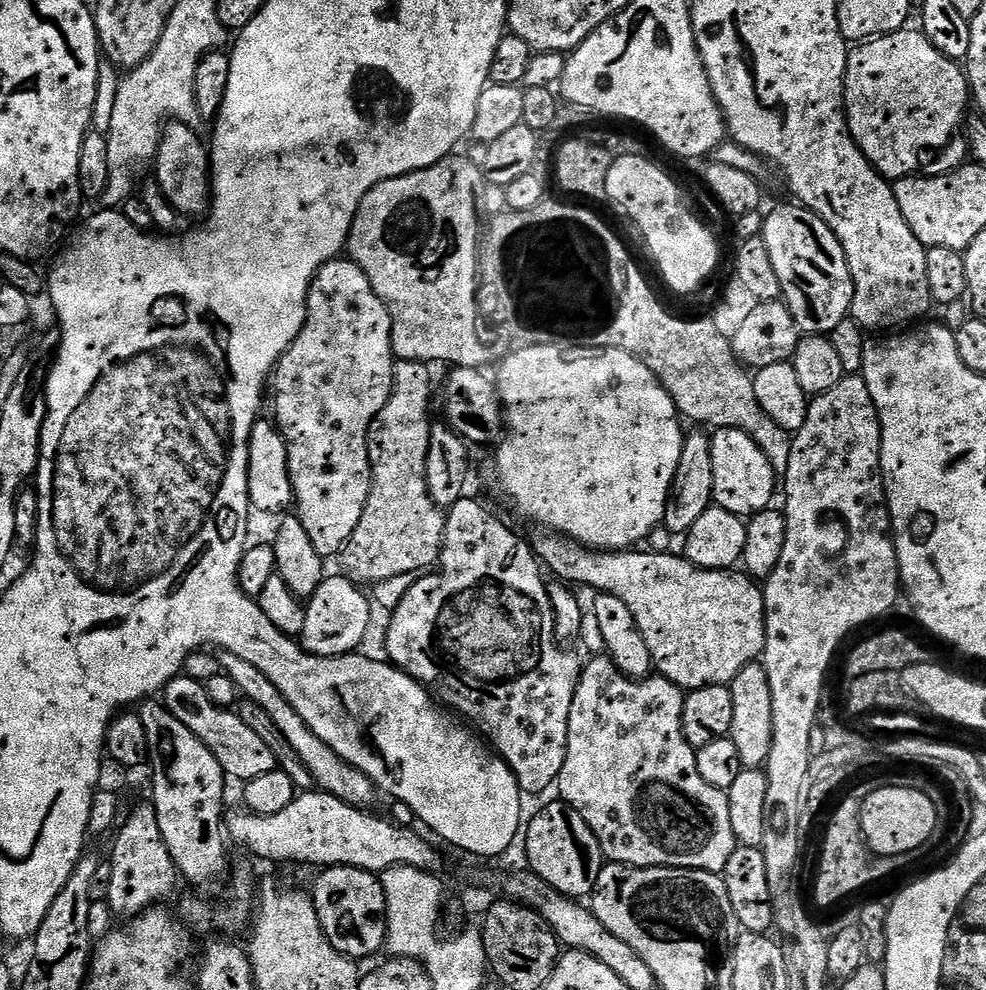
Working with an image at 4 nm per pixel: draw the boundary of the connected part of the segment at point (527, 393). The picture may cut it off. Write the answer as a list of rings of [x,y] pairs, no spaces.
[[[530,344],[527,346],[517,347],[517,352],[512,352],[504,361],[499,361],[500,369],[494,372],[494,383],[496,389],[500,392],[500,402],[504,410],[504,426],[502,435],[495,445],[496,457],[492,460],[492,476],[496,479],[496,488],[525,516],[528,520],[533,520],[536,524],[541,524],[541,529],[551,530],[553,533],[568,537],[569,540],[576,540],[579,544],[583,544],[585,548],[594,548],[602,552],[619,552],[621,550],[631,549],[639,542],[647,541],[648,535],[654,529],[661,527],[664,519],[664,511],[666,510],[666,502],[672,495],[672,483],[674,482],[674,474],[678,470],[678,458],[682,458],[682,446],[684,445],[684,437],[686,435],[685,425],[682,423],[682,417],[676,411],[674,402],[670,398],[668,391],[660,384],[660,379],[653,374],[650,369],[644,365],[643,360],[639,360],[634,354],[630,354],[626,350],[618,350],[617,348],[573,348],[571,346],[561,346],[559,344]]]

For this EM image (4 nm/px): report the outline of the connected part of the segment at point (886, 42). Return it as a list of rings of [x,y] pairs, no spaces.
[[[901,30],[892,32],[889,36],[877,36],[871,40],[857,43],[855,47],[849,51],[848,65],[846,66],[846,78],[844,79],[844,114],[848,117],[848,129],[854,138],[854,142],[862,150],[862,154],[870,163],[876,167],[876,171],[889,181],[895,182],[903,180],[905,176],[941,176],[947,172],[952,172],[955,168],[961,167],[969,159],[967,139],[960,138],[957,144],[948,144],[952,140],[952,135],[956,131],[961,131],[962,125],[966,120],[966,113],[970,108],[970,89],[968,87],[968,77],[965,69],[959,63],[950,58],[946,58],[935,46],[929,42],[923,34],[923,31],[908,32],[909,30]]]

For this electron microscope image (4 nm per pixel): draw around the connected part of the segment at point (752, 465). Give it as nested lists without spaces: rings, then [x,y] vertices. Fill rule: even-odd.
[[[717,428],[710,436],[710,463],[714,466],[715,507],[730,510],[730,514],[751,518],[773,503],[772,495],[778,492],[778,474],[770,466],[770,458],[742,430]]]

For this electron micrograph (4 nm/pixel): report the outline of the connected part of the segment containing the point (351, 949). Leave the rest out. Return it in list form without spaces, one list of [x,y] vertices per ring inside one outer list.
[[[326,868],[316,880],[316,913],[326,938],[343,956],[363,962],[367,956],[384,948],[386,922],[386,898],[379,875],[364,872],[360,868]]]

